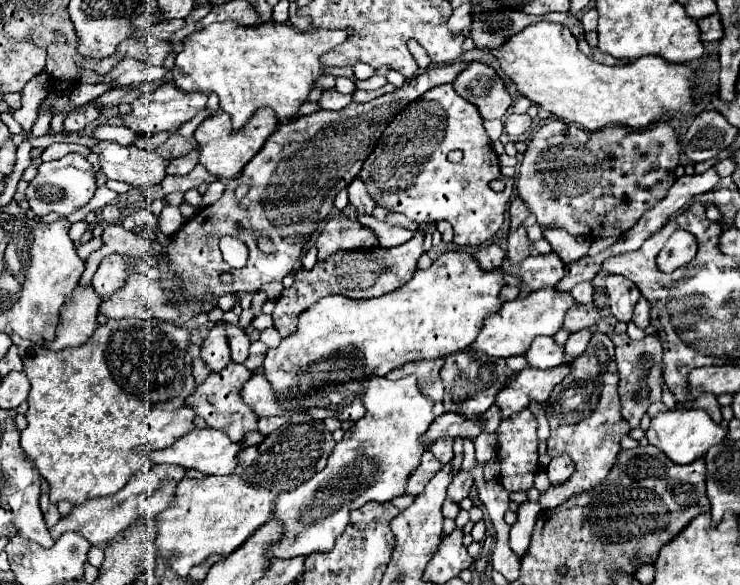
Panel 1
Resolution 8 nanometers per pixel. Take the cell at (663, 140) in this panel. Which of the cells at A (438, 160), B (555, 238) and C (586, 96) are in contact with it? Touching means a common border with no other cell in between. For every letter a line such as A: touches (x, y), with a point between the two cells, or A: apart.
A: touches (514, 187)
B: touches (568, 231)
C: touches (612, 125)

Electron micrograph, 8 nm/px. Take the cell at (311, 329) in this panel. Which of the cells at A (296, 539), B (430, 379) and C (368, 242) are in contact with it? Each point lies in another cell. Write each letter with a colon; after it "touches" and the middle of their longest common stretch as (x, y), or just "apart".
A: touches (377, 375)
B: touches (414, 360)
C: apart

